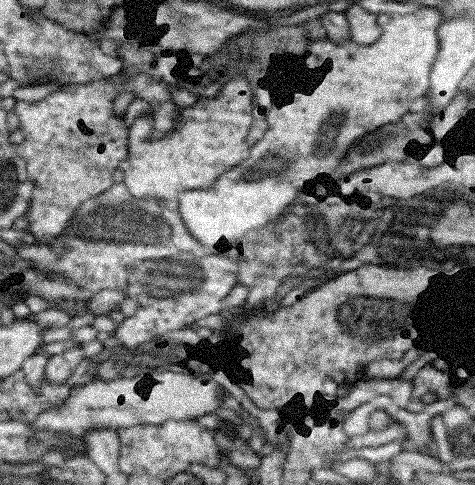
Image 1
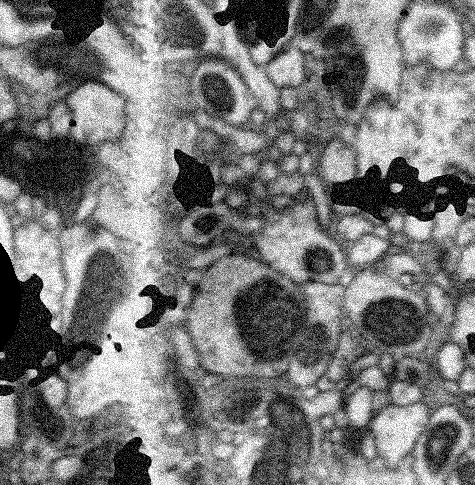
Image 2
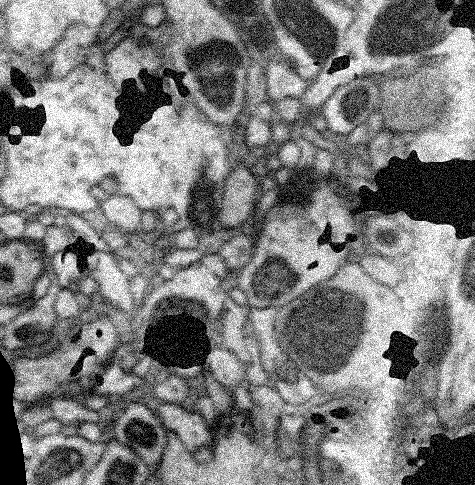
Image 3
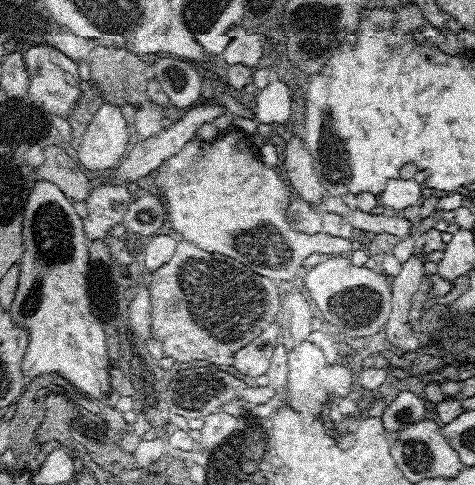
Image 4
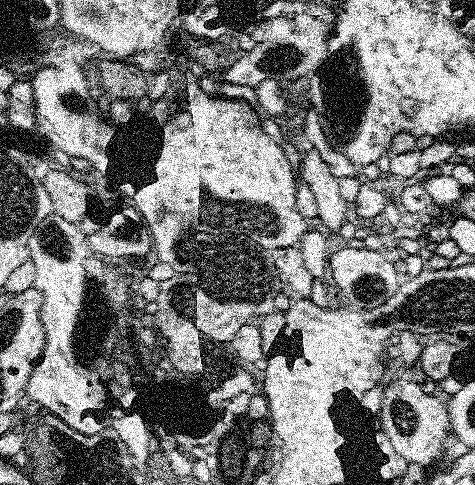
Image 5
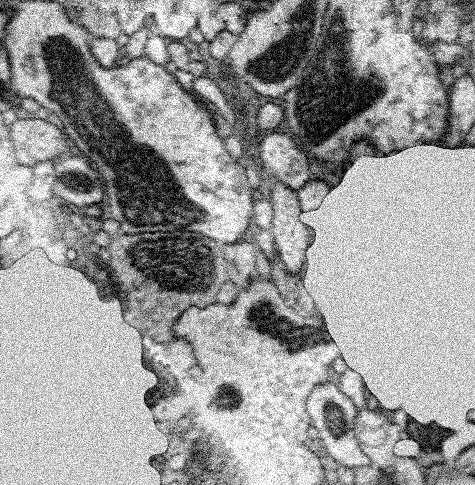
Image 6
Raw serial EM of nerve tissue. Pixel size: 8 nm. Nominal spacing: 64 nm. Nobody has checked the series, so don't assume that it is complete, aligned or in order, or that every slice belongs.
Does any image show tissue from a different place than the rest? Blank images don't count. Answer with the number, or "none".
1

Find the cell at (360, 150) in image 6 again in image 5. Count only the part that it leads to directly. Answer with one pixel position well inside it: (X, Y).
(404, 144)

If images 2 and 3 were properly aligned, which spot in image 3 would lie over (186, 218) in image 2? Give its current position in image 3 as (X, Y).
(399, 225)

